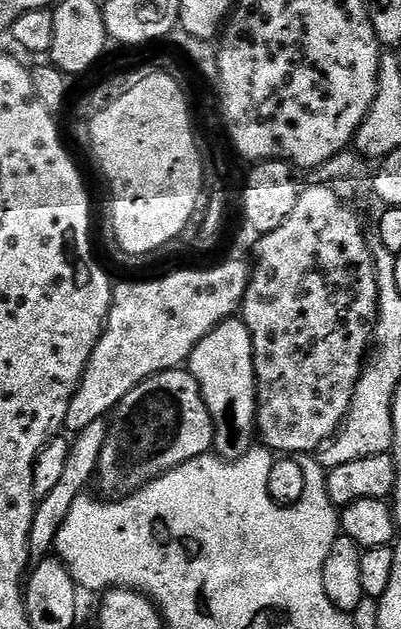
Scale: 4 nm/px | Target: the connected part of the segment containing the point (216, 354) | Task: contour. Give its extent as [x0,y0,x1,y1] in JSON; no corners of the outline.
[189,317,259,462]

